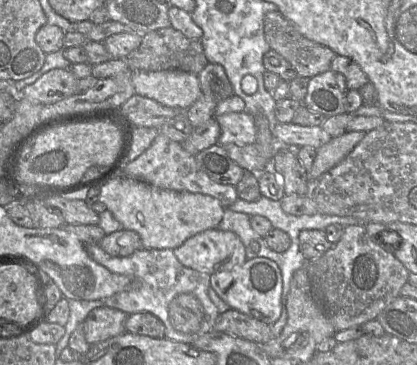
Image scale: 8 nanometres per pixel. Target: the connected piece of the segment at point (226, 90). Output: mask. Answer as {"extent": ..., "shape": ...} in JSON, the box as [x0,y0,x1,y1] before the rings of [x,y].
{"extent":[198,63,233,103],"shape":[[[208,63],[198,74],[201,95],[211,98],[216,103],[232,96],[233,87],[225,69],[217,63]]]}

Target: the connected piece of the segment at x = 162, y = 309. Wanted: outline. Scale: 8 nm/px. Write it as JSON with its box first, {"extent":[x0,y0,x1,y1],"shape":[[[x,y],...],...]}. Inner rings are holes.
{"extent":[84,244,220,343],"shape":[[[84,244],[88,256],[113,273],[126,275],[138,281],[134,290],[118,292],[104,299],[104,306],[116,308],[128,315],[150,312],[165,326],[165,337],[172,341],[191,343],[215,329],[220,314],[208,296],[210,276],[183,266],[171,249],[141,249],[130,256],[113,257],[98,244]]]}

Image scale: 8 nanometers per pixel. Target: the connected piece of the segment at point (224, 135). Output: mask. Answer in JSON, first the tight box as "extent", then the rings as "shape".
{"extent":[214,112,256,144],"shape":[[[230,112],[215,115],[214,119],[220,126],[218,144],[253,144],[256,142],[254,119],[245,112]]]}

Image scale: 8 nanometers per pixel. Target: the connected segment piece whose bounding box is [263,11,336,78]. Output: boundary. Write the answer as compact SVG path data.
M279 11L265 14L263 29L270 49L282 55L299 76L311 78L330 70L336 53L306 38Z

